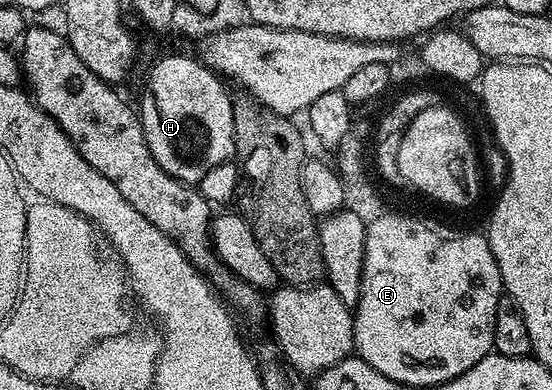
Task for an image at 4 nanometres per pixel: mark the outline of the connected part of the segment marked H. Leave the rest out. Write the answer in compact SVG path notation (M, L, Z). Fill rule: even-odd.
M186 53L165 54L164 58L159 58L152 64L151 71L147 74L143 107L138 107L137 113L143 123L149 152L153 152L153 160L157 160L157 164L161 164L161 168L165 168L169 176L188 184L198 184L205 172L209 172L217 164L232 161L236 153L232 95L222 86L224 83L220 75L204 66L198 57L188 56Z

